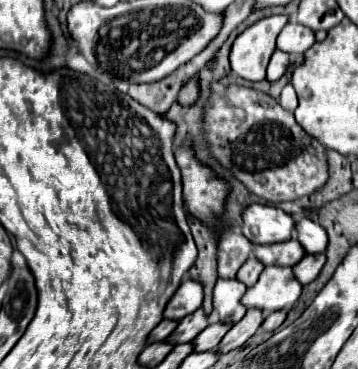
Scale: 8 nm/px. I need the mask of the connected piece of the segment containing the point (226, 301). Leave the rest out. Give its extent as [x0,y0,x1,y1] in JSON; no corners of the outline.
[212,280,246,324]

